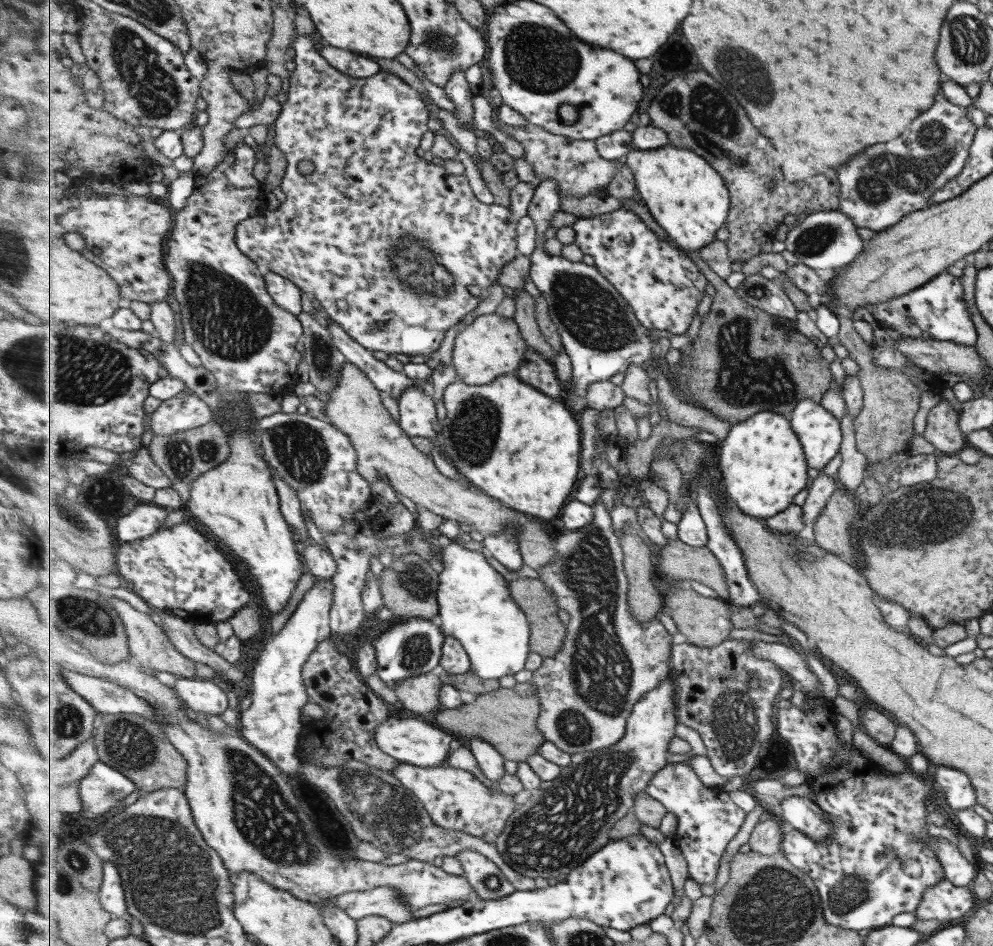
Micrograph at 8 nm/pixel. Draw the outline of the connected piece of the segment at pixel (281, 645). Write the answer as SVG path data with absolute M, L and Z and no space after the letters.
M317 579L284 627L275 634L267 633L252 674L252 703L240 714L240 736L266 753L283 776L287 776L287 780L302 768L302 760L298 756L303 728L302 713L310 700L306 680L303 679L303 668L319 644L332 636L330 610L334 604L334 593L333 579Z

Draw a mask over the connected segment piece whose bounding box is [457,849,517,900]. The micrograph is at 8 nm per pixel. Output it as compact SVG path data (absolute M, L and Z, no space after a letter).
M465 849L459 852L457 858L461 860L464 876L473 885L476 896L485 900L499 900L517 891L499 865L482 852Z

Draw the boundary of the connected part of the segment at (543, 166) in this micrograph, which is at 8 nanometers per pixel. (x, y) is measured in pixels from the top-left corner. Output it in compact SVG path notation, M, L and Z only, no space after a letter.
M509 124L497 126L506 134L514 138L523 146L523 158L533 166L535 175L540 181L554 179L557 184L559 196L572 195L583 197L587 194L603 197L607 193L609 182L615 176L623 160L607 160L599 152L595 140L575 140L566 136L556 135L540 126L528 124L513 127Z

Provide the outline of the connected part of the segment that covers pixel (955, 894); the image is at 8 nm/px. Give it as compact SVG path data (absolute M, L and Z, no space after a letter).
M943 878L923 892L913 914L921 920L951 921L976 907L968 886L953 886Z

